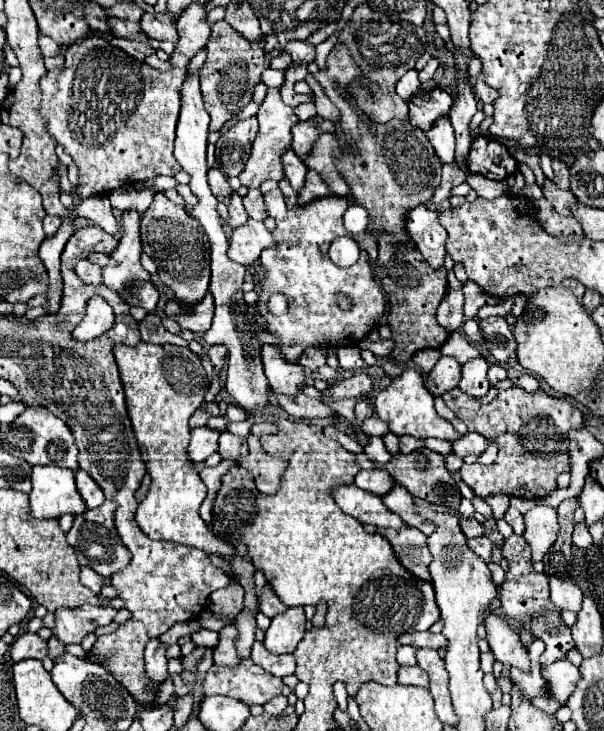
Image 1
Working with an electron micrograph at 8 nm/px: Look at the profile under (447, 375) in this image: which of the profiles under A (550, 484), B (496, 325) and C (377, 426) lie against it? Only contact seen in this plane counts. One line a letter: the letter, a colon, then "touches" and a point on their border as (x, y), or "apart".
A: touches (450, 390)
B: apart
C: apart

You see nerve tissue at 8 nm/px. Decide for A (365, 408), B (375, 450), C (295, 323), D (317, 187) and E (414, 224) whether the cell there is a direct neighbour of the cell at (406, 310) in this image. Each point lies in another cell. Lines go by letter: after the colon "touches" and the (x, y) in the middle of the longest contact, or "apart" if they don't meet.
A: apart
B: apart
C: touches (380, 288)
D: apart
E: touches (424, 257)

